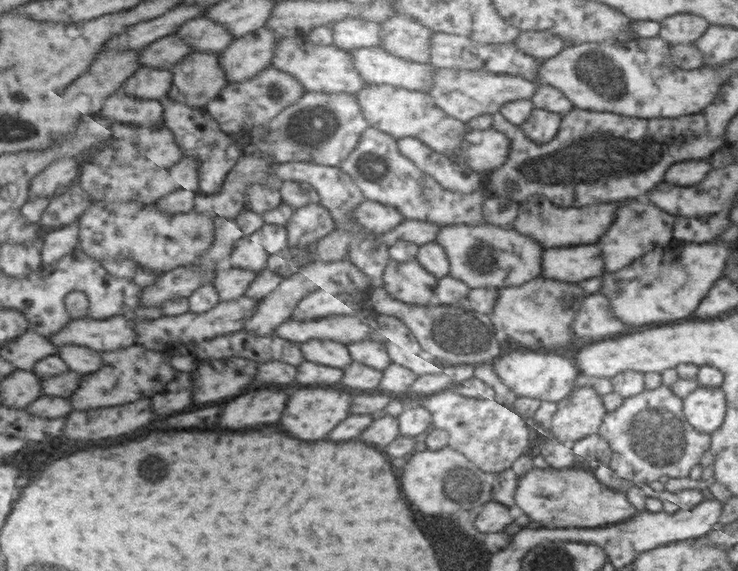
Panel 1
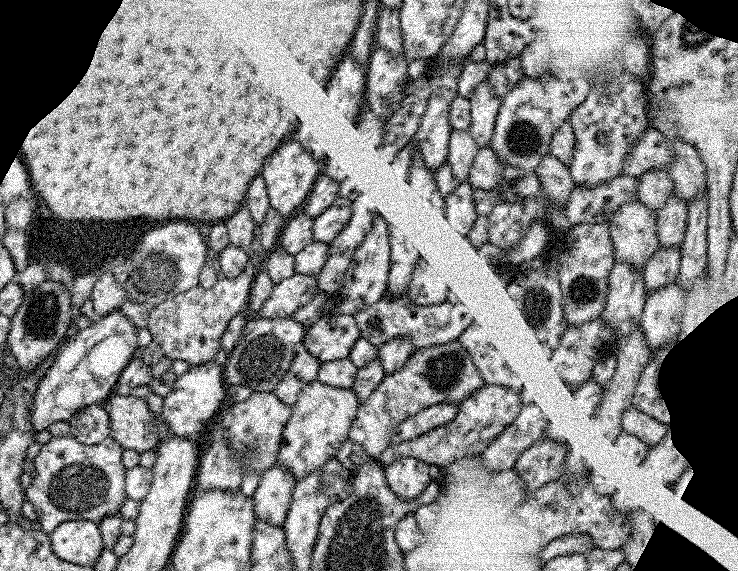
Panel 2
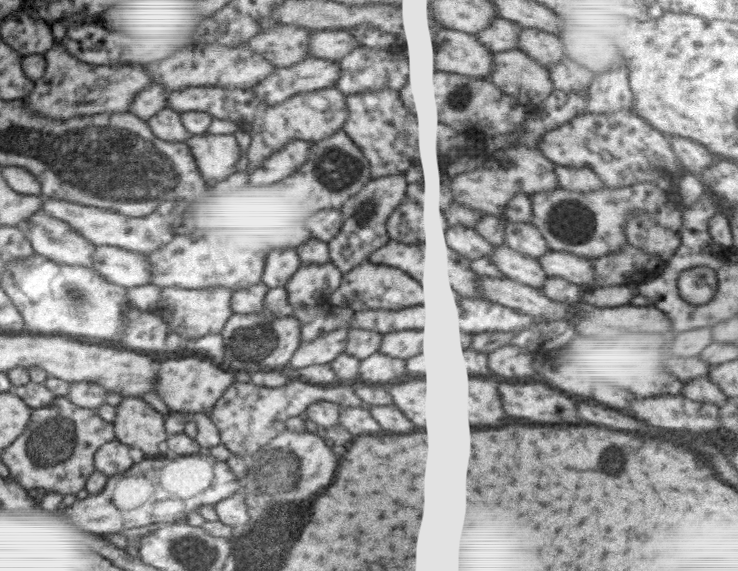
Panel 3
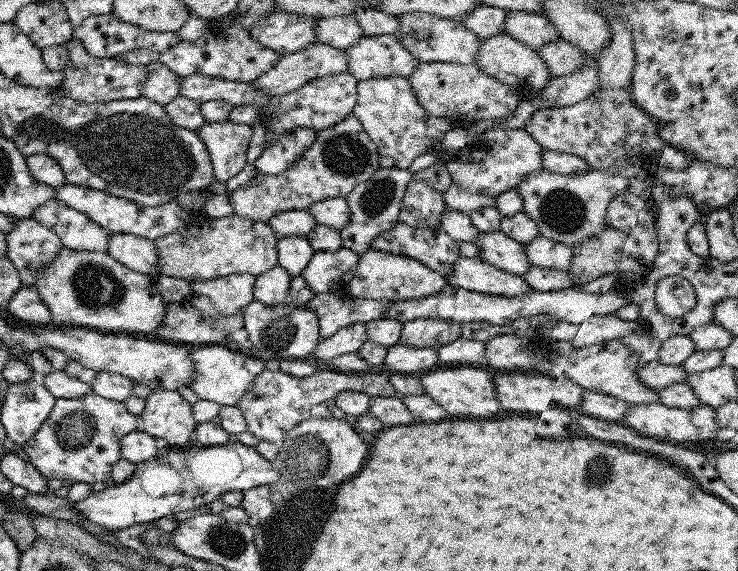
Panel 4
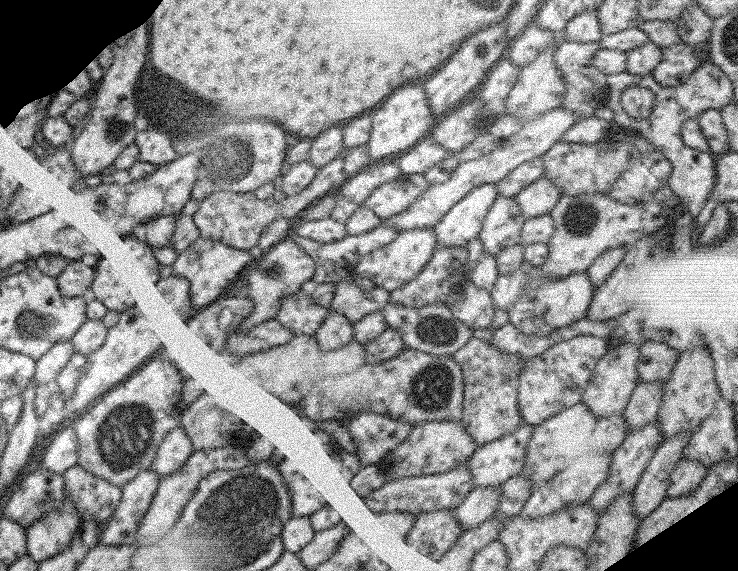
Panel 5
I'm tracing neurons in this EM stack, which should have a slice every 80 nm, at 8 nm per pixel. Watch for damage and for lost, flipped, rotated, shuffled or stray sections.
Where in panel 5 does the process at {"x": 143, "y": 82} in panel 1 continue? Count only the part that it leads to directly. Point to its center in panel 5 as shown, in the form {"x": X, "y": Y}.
{"x": 654, "y": 361}

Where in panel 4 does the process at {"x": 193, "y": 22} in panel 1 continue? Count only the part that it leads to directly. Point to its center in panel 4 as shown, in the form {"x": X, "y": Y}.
{"x": 484, "y": 22}

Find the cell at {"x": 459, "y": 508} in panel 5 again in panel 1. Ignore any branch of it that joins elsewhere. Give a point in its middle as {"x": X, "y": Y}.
{"x": 348, "y": 33}

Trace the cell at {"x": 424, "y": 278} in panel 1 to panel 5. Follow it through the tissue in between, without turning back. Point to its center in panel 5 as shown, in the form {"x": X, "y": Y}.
{"x": 355, "y": 298}

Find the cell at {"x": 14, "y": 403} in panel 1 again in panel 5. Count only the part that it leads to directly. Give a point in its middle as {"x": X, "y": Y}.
{"x": 618, "y": 11}

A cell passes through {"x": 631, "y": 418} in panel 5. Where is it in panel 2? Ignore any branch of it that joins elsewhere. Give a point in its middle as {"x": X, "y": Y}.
{"x": 670, "y": 225}

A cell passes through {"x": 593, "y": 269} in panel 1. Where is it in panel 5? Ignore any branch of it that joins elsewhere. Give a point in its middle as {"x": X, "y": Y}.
{"x": 174, "y": 449}

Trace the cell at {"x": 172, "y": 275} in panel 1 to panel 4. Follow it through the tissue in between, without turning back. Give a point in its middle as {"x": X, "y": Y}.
{"x": 540, "y": 252}

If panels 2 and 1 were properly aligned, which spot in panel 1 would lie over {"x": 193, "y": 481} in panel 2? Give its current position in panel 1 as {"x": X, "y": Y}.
{"x": 601, "y": 337}

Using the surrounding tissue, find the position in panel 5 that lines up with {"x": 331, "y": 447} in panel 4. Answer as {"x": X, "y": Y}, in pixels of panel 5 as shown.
{"x": 250, "y": 154}

